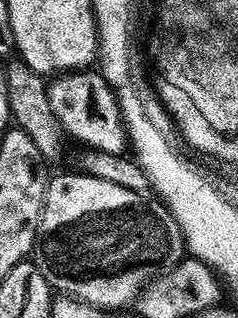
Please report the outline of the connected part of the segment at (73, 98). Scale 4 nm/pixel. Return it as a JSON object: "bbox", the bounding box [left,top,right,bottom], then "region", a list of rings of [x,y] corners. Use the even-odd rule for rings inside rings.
{"bbox":[49,71,126,154],"region":[[[68,71],[49,80],[50,107],[69,138],[77,137],[89,150],[123,154],[126,149],[126,121],[117,94],[103,73],[92,72]]]}

